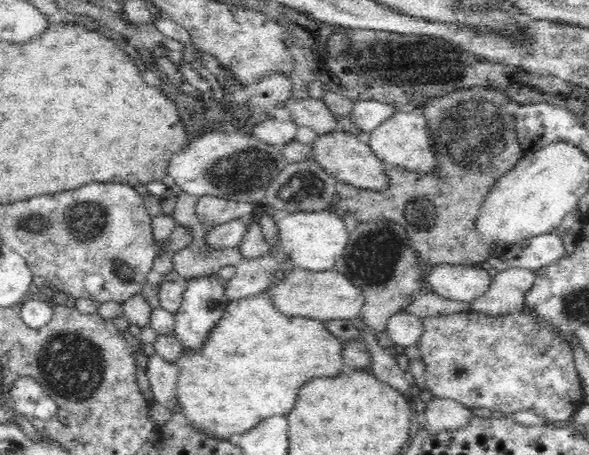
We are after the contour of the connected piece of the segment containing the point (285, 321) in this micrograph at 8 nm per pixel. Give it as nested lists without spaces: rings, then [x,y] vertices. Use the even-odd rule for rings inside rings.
[[[267,292],[230,300],[203,351],[183,352],[175,364],[181,371],[177,381],[177,398],[182,404],[183,414],[189,418],[191,425],[207,436],[226,439],[234,434],[247,433],[275,415],[286,417],[295,409],[299,391],[311,379],[337,377],[349,370],[343,356],[345,340],[329,333],[324,321],[285,315],[278,310],[272,299],[273,295]]]

